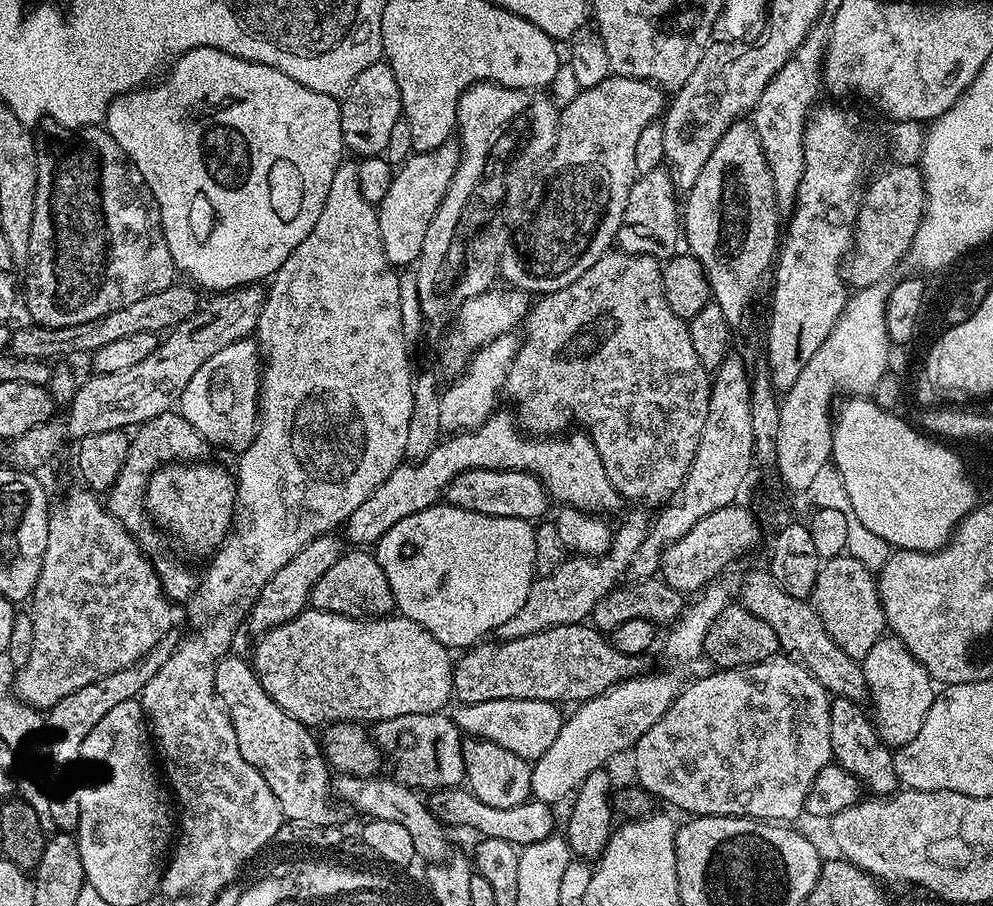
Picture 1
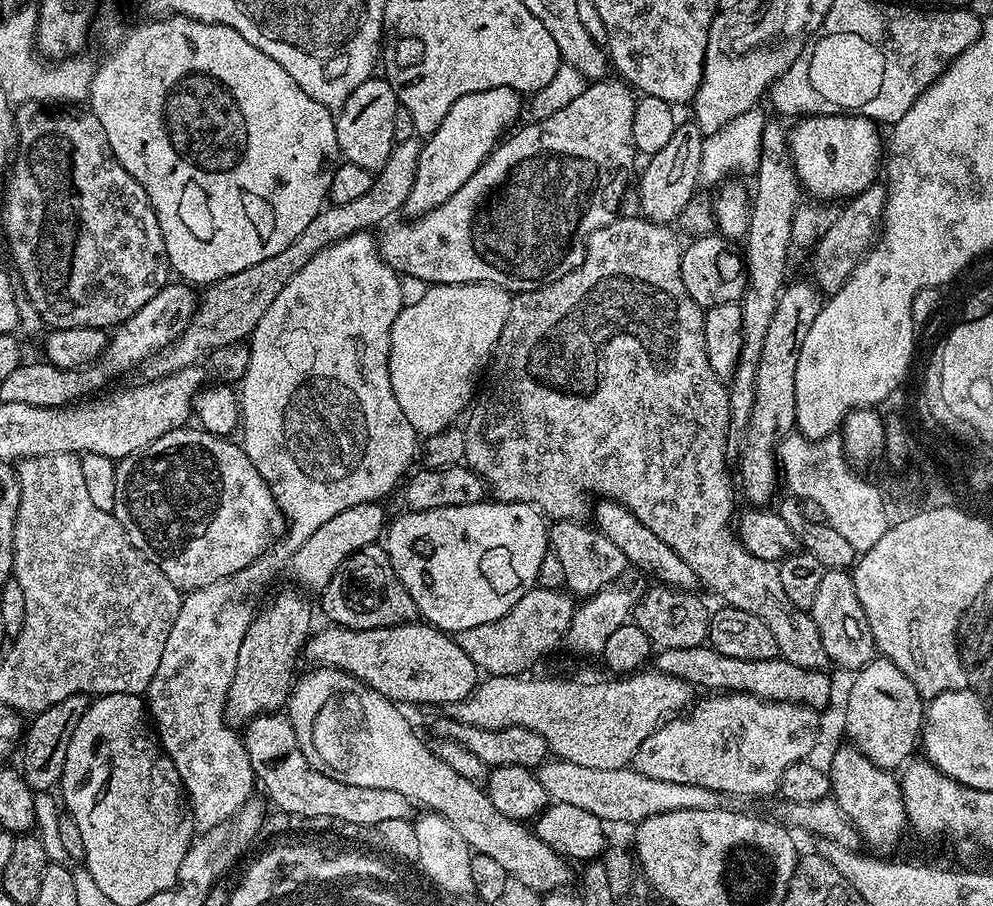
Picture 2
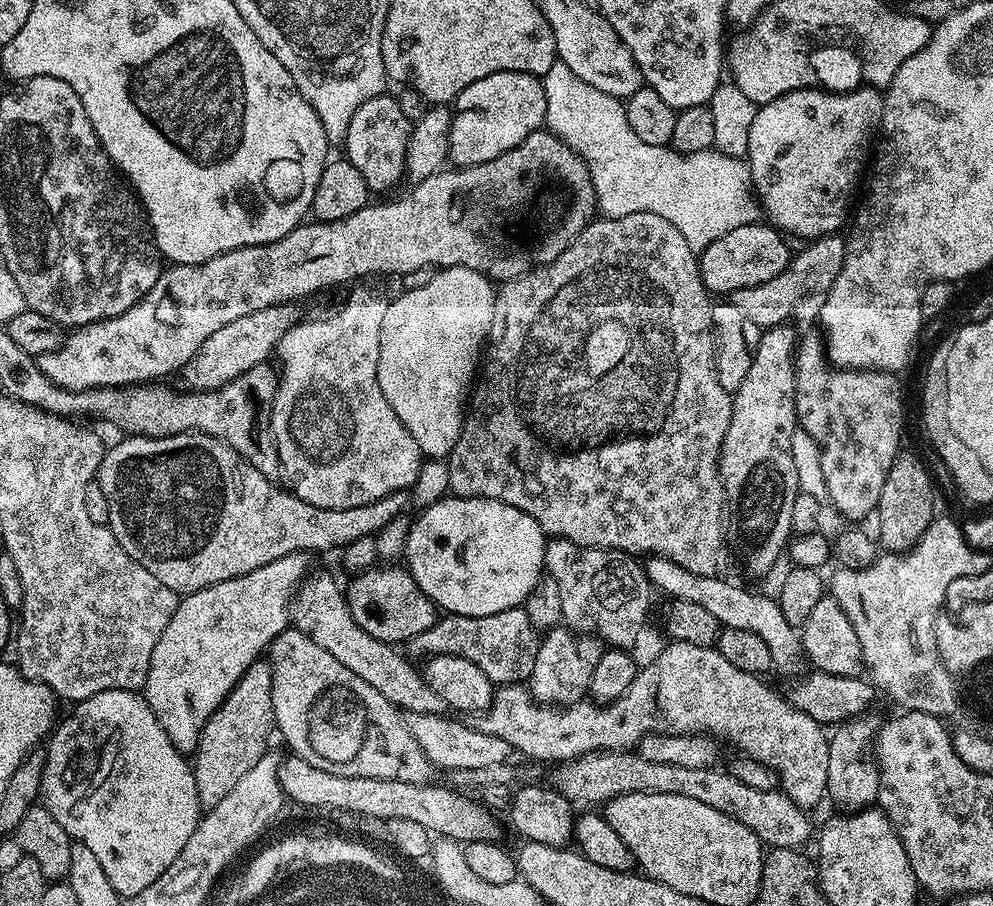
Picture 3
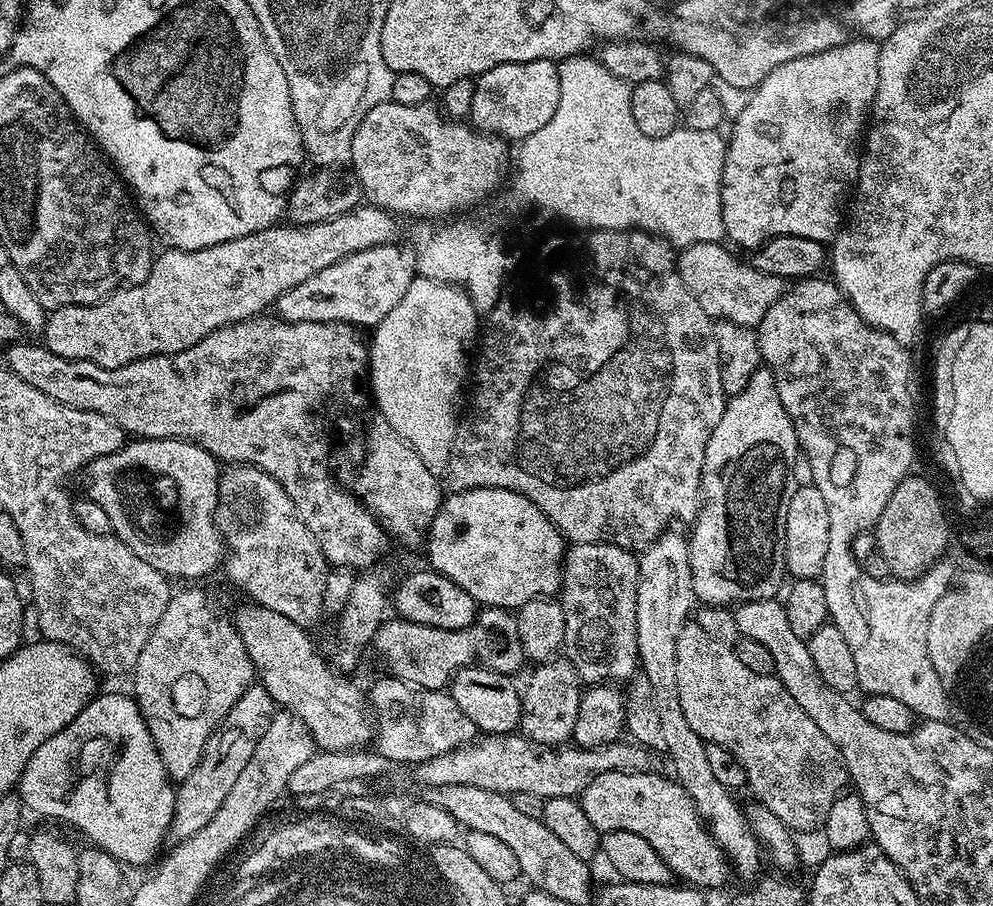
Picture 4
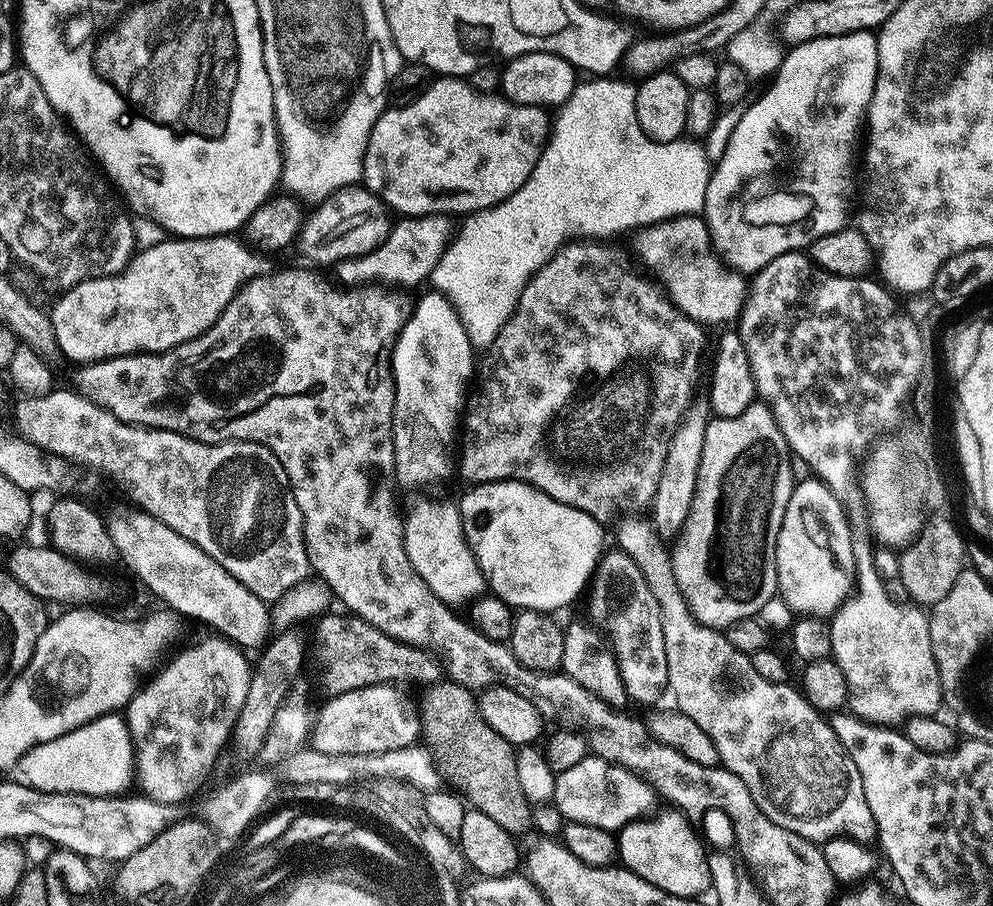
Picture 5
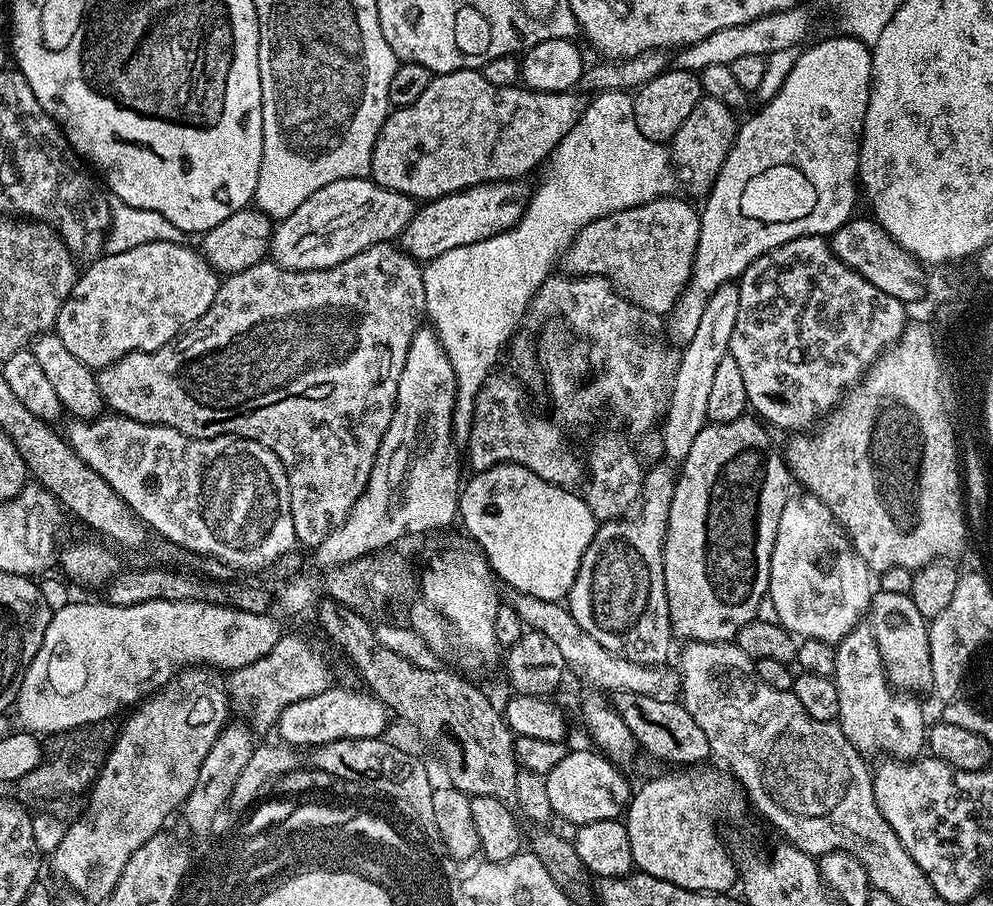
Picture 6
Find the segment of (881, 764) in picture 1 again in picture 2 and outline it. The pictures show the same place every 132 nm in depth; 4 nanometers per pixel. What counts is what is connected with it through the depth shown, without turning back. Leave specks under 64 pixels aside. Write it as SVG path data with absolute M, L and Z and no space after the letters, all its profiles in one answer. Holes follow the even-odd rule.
M845 746L845 748L838 749L837 752L833 754L832 761L830 761L829 764L826 764L826 771L828 773L828 783L830 785L831 799L838 802L838 806L840 807L842 812L848 816L853 826L856 827L857 837L859 837L859 839L863 841L863 843L865 840L865 842L868 843L870 847L872 847L869 849L872 850L878 850L874 848L898 847L900 844L900 839L903 838L904 832L906 833L906 825L908 822L908 815L906 814L906 810L904 809L904 791L900 789L900 780L897 779L897 777L892 777L895 775L893 775L893 773L889 771L889 769L883 768L882 766L874 766L874 762L870 762L870 758L866 758L866 754L862 754L857 748L851 746Z

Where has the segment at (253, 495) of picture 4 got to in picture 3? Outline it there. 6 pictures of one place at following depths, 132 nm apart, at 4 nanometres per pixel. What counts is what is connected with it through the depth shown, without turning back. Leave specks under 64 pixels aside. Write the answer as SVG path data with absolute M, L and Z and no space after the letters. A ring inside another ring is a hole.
M315 572L299 585L298 595L290 609L290 620L294 627L314 642L318 642L318 646L322 646L326 654L334 654L334 658L338 658L338 662L342 662L346 670L354 670L358 678L374 686L374 690L378 690L382 698L389 700L401 712L415 716L443 713L446 705L442 698L438 698L438 694L434 694L421 669L416 669L411 664L413 661L399 647L382 642L378 638L370 638L370 634L366 634L366 630L362 630L362 626L354 622L347 595L336 585L335 578L328 572Z

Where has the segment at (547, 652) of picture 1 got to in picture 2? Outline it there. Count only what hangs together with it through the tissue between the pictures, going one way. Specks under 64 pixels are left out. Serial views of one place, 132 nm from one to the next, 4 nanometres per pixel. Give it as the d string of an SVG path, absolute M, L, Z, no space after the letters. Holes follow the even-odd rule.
M710 646L686 650L660 650L654 656L654 668L674 678L682 678L695 689L709 688L712 694L743 692L745 696L757 696L760 700L773 700L779 704L802 704L805 708L823 710L832 692L832 680L827 671L819 668L803 668L781 660L750 662L746 658L726 658Z

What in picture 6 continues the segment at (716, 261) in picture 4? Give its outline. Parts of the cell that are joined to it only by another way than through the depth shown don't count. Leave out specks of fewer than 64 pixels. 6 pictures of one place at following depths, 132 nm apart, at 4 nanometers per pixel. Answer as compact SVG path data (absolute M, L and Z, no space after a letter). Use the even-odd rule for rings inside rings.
M679 195L659 196L645 204L626 210L618 210L609 216L590 222L572 238L571 244L562 253L563 271L574 276L603 276L612 281L618 292L630 302L657 314L667 314L676 305L676 299L688 284L692 273L694 254L698 250L700 233L700 213L687 204L687 199L679 200Z

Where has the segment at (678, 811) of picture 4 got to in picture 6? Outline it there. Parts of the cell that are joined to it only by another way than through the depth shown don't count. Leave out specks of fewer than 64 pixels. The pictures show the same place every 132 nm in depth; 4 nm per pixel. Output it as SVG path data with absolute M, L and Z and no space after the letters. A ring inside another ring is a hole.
M568 751L566 758L544 777L553 813L578 825L621 819L634 795L633 785L628 785L627 778L620 773L623 771L599 751L591 751Z

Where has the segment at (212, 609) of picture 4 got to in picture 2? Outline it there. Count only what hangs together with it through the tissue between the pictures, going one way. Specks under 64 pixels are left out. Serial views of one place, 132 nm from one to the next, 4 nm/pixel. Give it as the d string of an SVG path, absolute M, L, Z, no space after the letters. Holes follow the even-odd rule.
M380 502L350 506L346 510L342 510L342 514L334 514L334 518L330 518L330 522L318 526L318 530L314 530L314 534L310 534L310 538L306 542L302 542L300 549L290 558L292 576L301 584L297 585L309 593L313 592L312 594L323 592L324 587L330 582L330 578L334 578L338 566L342 566L342 562L346 562L346 558L350 558L350 554L362 550L362 546L377 543L386 528L384 506Z

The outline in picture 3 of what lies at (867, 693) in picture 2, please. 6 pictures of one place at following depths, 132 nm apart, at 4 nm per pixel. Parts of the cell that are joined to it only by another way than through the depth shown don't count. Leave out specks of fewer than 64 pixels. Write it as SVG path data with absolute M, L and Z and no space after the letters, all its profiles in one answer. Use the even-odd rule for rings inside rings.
M872 714L856 716L852 720L841 720L831 729L828 737L828 753L830 759L826 761L826 778L828 779L827 799L837 804L837 809L848 812L859 812L873 807L880 798L880 766L877 763L877 740L882 727L881 721L876 721Z

